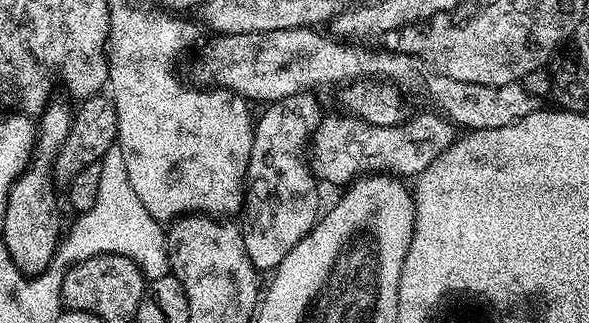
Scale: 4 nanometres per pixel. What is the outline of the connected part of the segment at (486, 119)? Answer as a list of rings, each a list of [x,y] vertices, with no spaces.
[[[433,76],[428,85],[428,97],[435,108],[447,120],[462,125],[463,130],[493,129],[506,127],[515,121],[521,121],[526,115],[537,112],[541,108],[541,98],[530,95],[524,84],[518,81],[501,85],[483,85],[482,83],[462,83],[449,77]]]

